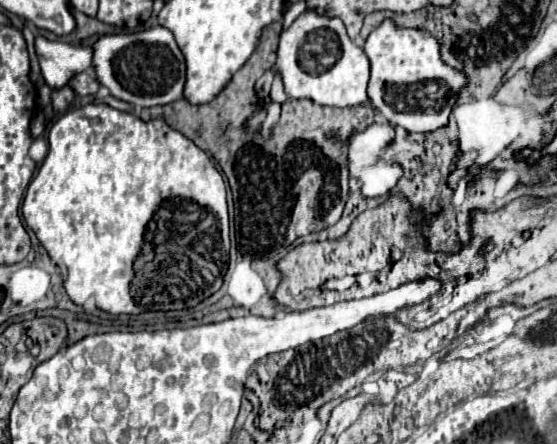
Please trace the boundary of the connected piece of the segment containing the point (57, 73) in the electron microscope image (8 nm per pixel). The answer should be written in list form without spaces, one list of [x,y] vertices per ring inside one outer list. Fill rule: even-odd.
[[[37,37],[35,49],[43,79],[51,89],[67,87],[67,81],[71,81],[75,73],[87,71],[91,67],[91,47],[77,47],[71,43]]]

